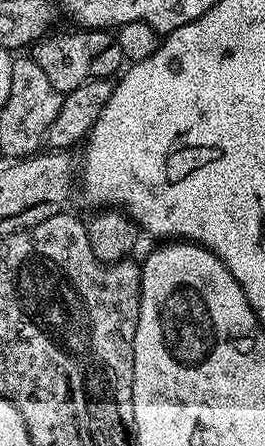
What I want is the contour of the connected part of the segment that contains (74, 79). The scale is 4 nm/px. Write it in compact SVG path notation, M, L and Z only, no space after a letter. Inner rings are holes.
M81 29L73 32L77 33L69 33L66 37L46 35L31 49L33 61L39 63L39 68L47 75L47 79L51 79L51 87L55 87L62 95L75 91L75 87L88 81L112 78L112 73L116 74L123 65L116 36L112 32L99 29Z

